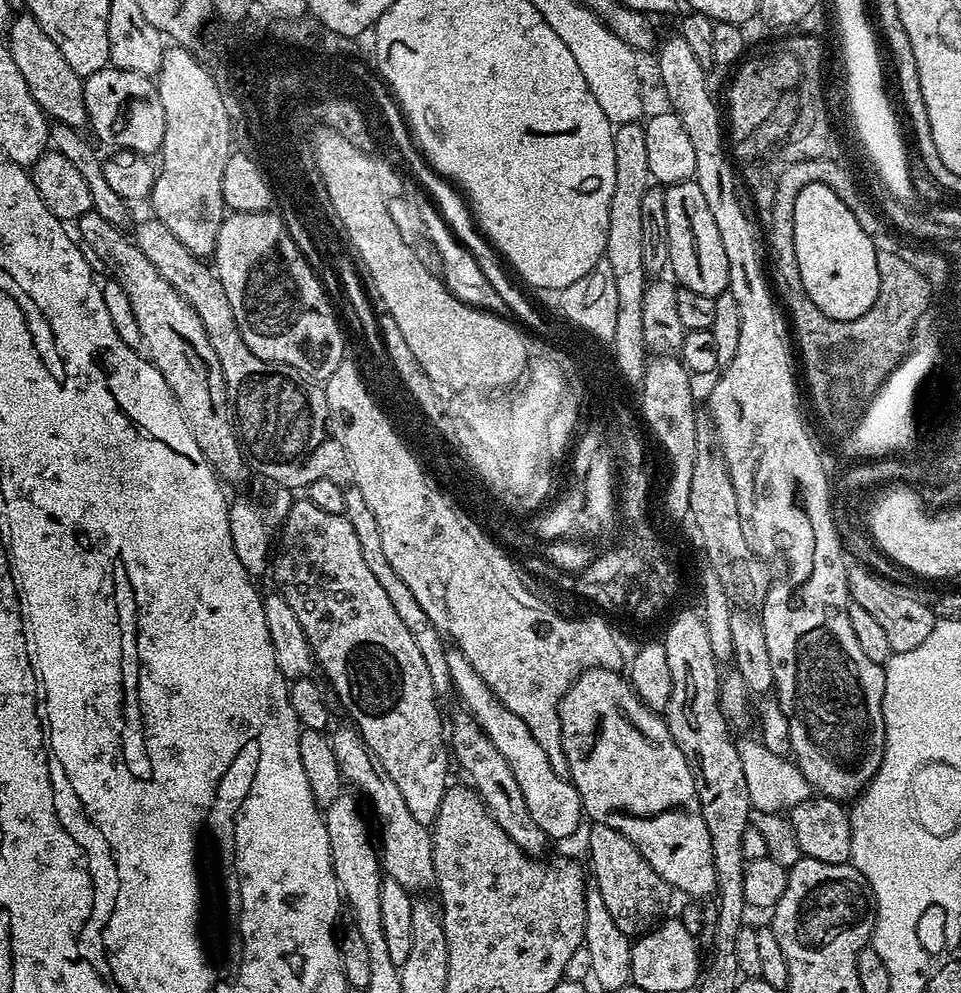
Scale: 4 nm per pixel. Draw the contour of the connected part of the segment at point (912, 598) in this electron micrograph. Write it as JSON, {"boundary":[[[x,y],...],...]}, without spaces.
{"boundary":[[[853,563],[848,570],[848,594],[851,603],[862,606],[862,610],[874,614],[882,630],[886,630],[886,638],[890,638],[890,646],[893,652],[905,652],[914,650],[926,642],[930,630],[934,630],[938,617],[928,609],[927,603],[920,600],[908,588],[879,576],[879,571],[871,567],[865,567],[861,563]]]}

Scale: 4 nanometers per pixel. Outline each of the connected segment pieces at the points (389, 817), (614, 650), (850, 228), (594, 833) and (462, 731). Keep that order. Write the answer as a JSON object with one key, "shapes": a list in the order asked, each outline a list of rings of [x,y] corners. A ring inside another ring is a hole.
{"shapes":[[[[347,727],[331,729],[330,739],[334,758],[340,767],[341,777],[347,783],[349,780],[353,784],[351,787],[361,797],[364,795],[372,803],[372,808],[376,811],[377,818],[380,819],[380,844],[384,847],[382,864],[387,875],[409,890],[433,887],[436,884],[436,871],[434,870],[434,850],[429,825],[414,819],[414,814],[410,814],[410,809],[406,807],[398,786],[394,786],[390,774],[382,770],[382,762],[374,758],[374,754],[366,746],[366,742],[355,727]]],[[[340,364],[338,370],[334,370],[334,374],[330,374],[330,378],[323,381],[322,386],[326,390],[326,402],[330,406],[330,414],[340,433],[340,445],[344,448],[344,456],[352,467],[354,482],[362,494],[366,506],[370,510],[374,510],[374,518],[378,518],[378,530],[382,533],[382,550],[385,551],[390,566],[394,566],[394,574],[398,574],[398,578],[402,578],[402,582],[406,582],[406,586],[410,586],[410,594],[414,594],[418,606],[422,606],[422,610],[426,610],[426,618],[430,618],[430,622],[434,622],[434,626],[439,628],[441,633],[447,634],[450,640],[450,635],[452,635],[451,643],[459,648],[460,653],[474,666],[474,670],[478,670],[482,682],[488,684],[488,689],[502,702],[502,706],[506,706],[506,710],[514,710],[514,714],[518,714],[518,718],[522,718],[522,722],[526,722],[526,726],[530,726],[530,734],[534,734],[538,746],[542,746],[542,750],[546,750],[546,758],[550,758],[550,766],[554,766],[554,774],[570,777],[570,762],[566,762],[566,750],[562,746],[560,703],[566,690],[570,690],[573,682],[586,669],[620,670],[625,667],[626,656],[620,653],[620,644],[616,641],[611,626],[603,620],[604,616],[600,614],[590,617],[589,620],[567,620],[566,617],[559,616],[554,609],[547,608],[538,597],[531,596],[530,593],[520,589],[516,568],[512,565],[511,558],[507,556],[509,553],[487,532],[480,536],[483,530],[476,532],[476,528],[472,528],[472,524],[468,524],[468,520],[464,520],[464,516],[460,516],[460,512],[452,512],[452,504],[448,504],[448,500],[444,500],[444,496],[440,496],[440,492],[436,492],[436,488],[428,488],[428,480],[424,480],[424,476],[420,476],[420,472],[416,472],[416,464],[412,464],[412,460],[408,460],[408,452],[404,452],[404,448],[400,448],[400,440],[392,435],[392,430],[385,423],[383,416],[378,413],[376,408],[373,408],[368,396],[365,396],[359,376],[356,376],[356,372],[350,364]]],[[[808,184],[797,196],[794,205],[794,250],[798,254],[798,274],[802,274],[802,286],[810,294],[810,302],[835,320],[854,320],[866,314],[874,306],[880,289],[881,261],[876,258],[872,236],[859,224],[859,219],[847,209],[846,203],[835,191],[824,184]]],[[[593,823],[591,827],[588,832],[588,856],[592,859],[592,872],[596,875],[594,887],[602,894],[606,910],[610,910],[611,916],[618,922],[618,930],[630,938],[639,938],[652,931],[665,915],[664,907],[674,896],[673,889],[657,874],[654,866],[642,858],[639,850],[618,834],[618,830],[598,823]]],[[[460,710],[452,724],[450,720],[450,752],[455,763],[457,760],[461,770],[472,779],[469,780],[471,787],[480,795],[481,802],[494,822],[498,822],[498,826],[502,826],[508,837],[528,856],[543,857],[543,852],[550,845],[550,838],[544,833],[542,826],[538,826],[538,822],[530,818],[526,798],[522,798],[522,789],[514,778],[514,770],[510,770],[510,762],[502,758],[502,753],[495,748],[494,742],[486,738],[482,726],[478,726],[476,719],[468,715],[467,711]]]]}

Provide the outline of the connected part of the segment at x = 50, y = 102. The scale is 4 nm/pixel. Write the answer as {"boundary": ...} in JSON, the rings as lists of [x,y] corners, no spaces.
{"boundary":[[[13,15],[6,31],[6,43],[10,58],[14,58],[14,66],[18,66],[22,78],[26,78],[26,86],[30,86],[34,102],[49,121],[83,129],[88,124],[84,80],[71,68],[70,62],[62,58],[62,50],[54,46],[54,38],[50,38],[50,34],[46,34],[46,30],[38,26],[32,15],[23,15]]]}

